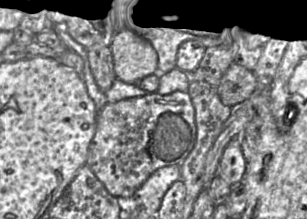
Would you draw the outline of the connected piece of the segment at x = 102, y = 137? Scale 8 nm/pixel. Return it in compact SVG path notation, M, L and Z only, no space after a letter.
M187 91L161 95L158 92L108 102L98 115L96 133L90 144L87 164L106 189L120 200L132 200L137 189L159 168L180 164L188 157L198 140L195 108Z

